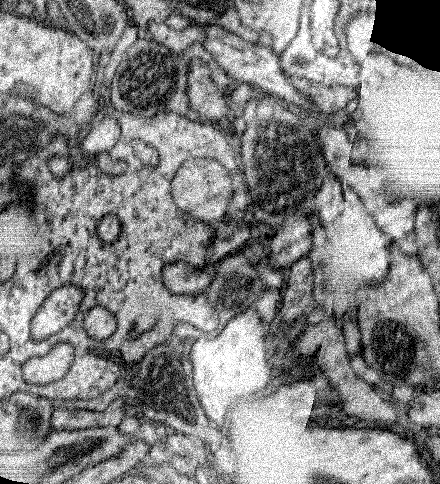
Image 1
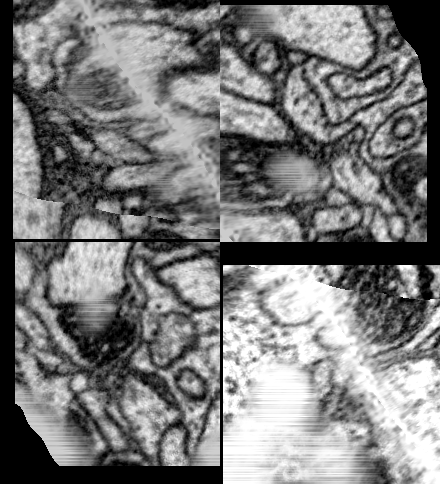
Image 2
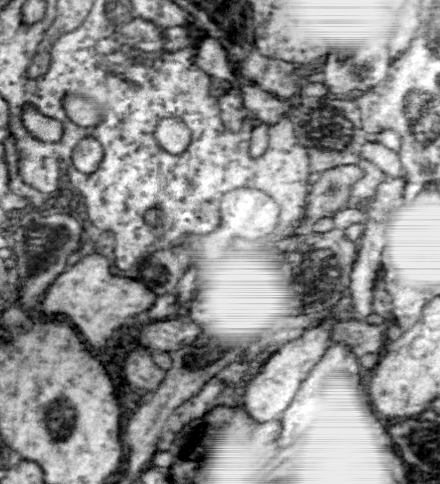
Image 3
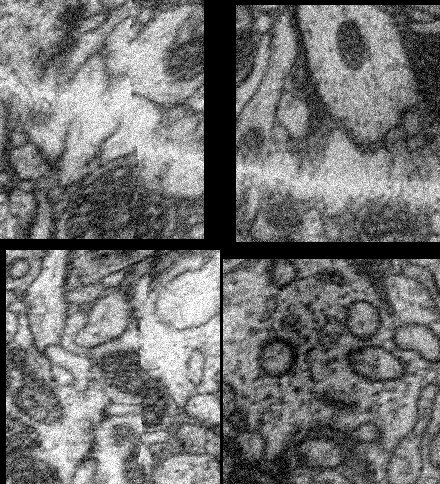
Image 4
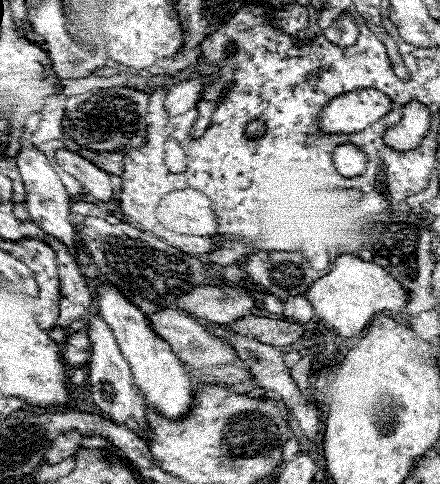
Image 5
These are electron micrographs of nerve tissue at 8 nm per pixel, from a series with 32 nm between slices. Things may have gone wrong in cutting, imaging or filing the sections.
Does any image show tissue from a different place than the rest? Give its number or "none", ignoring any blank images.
none

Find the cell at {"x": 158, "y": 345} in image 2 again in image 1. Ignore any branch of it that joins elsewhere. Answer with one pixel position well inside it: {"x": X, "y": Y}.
{"x": 144, "y": 323}

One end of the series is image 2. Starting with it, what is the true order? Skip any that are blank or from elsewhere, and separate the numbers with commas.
2, 5, 1, 4, 3

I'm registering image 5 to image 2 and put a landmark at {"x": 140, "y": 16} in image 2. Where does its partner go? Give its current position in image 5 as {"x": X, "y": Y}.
{"x": 170, "y": 483}

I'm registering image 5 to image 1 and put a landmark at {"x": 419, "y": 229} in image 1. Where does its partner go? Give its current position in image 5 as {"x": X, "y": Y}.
{"x": 131, "y": 440}

